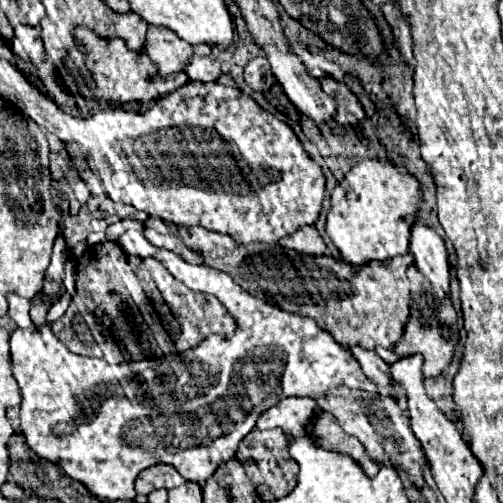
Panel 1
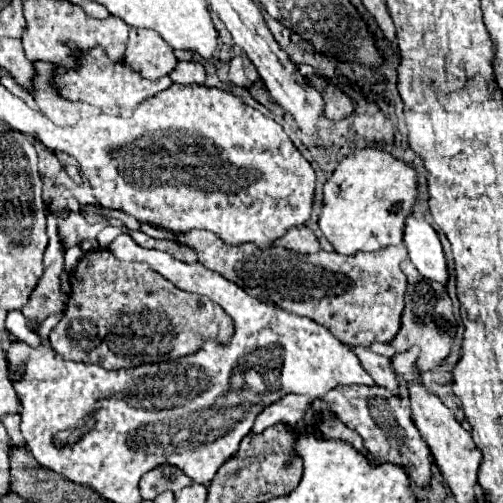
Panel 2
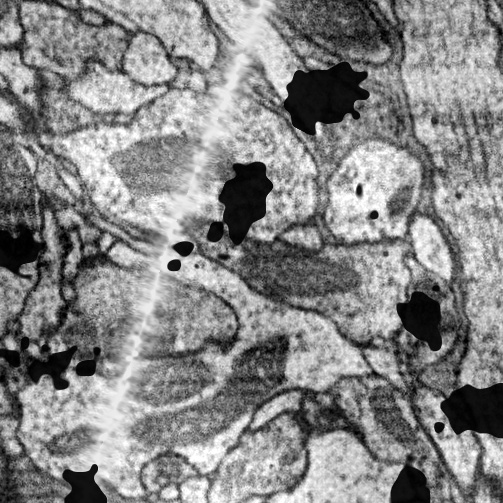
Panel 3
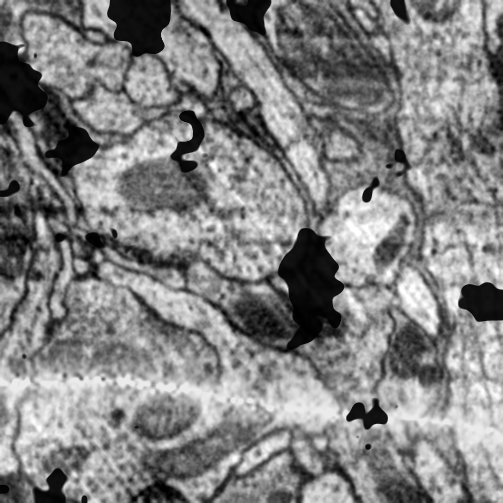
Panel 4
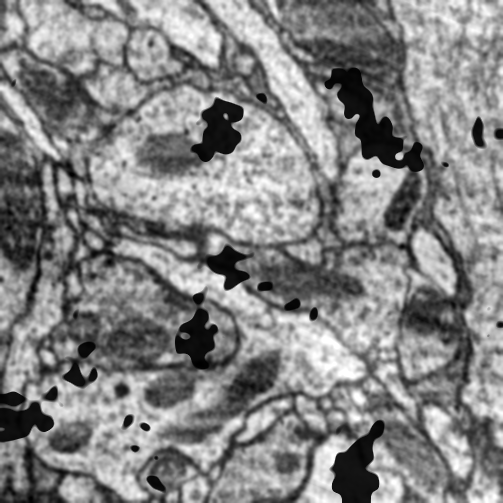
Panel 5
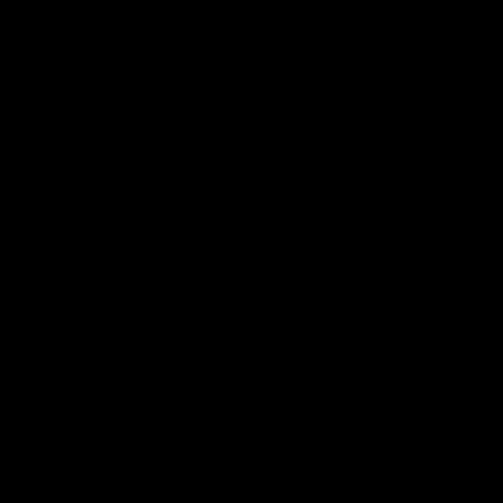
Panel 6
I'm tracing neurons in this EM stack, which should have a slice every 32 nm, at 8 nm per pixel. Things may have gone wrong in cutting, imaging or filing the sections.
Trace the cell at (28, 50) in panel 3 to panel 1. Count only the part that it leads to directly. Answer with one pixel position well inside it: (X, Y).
(65, 9)

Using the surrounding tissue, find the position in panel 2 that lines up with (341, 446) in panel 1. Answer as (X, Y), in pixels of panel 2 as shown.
(343, 441)

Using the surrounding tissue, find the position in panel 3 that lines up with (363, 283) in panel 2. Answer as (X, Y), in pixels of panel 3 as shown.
(365, 276)

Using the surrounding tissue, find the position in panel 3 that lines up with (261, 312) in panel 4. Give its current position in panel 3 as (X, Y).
(277, 270)

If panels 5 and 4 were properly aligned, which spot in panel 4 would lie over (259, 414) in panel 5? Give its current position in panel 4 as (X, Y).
(254, 449)

